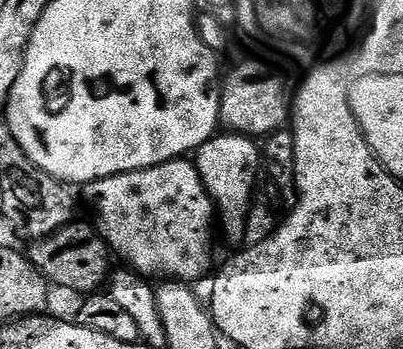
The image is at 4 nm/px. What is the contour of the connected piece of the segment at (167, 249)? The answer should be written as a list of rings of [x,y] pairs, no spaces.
[[[174,160],[146,170],[132,170],[110,178],[100,178],[84,187],[85,198],[93,209],[98,234],[128,269],[146,279],[196,283],[209,271],[209,229],[215,226],[213,197],[207,192],[196,165],[189,160]]]

